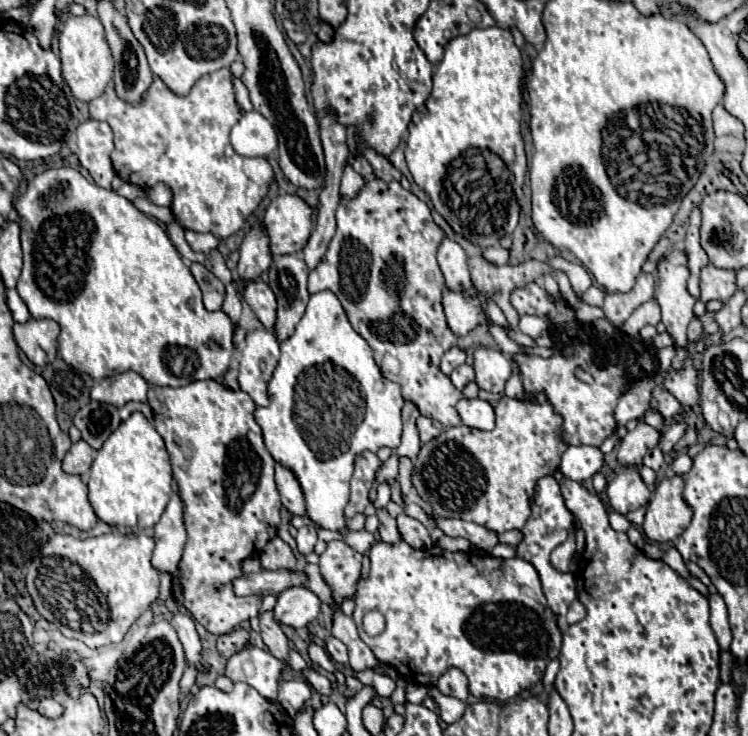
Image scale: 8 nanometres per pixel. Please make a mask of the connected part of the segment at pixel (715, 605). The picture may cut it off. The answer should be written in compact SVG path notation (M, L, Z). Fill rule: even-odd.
M719 594L709 596L709 608L711 608L711 628L715 632L715 638L719 640L721 650L729 650L731 646L731 628L727 622L727 608Z

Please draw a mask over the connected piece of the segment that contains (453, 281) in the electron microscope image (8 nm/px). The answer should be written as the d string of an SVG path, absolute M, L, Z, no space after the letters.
M443 236L437 248L437 262L445 276L445 282L451 290L465 290L471 288L471 276L465 260L465 250L451 238Z

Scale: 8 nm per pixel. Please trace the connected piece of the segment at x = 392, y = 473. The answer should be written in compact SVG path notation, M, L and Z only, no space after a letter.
M393 452L389 456L389 460L383 462L383 466L379 470L379 476L377 476L377 482L389 482L389 484L393 484L393 480L397 478L397 464L399 464L399 458Z

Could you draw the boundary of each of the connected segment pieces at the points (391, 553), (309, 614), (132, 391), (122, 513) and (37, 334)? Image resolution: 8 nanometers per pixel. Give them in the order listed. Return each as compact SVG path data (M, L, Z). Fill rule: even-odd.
M379 540L379 542L375 542L375 544L371 546L371 550L369 550L369 560L371 560L369 576L367 576L367 578L359 578L359 582L357 582L353 620L355 620L355 624L357 624L359 638L373 650L373 654L377 656L377 660L381 660L381 662L393 666L407 682L417 682L417 684L435 686L441 674L445 674L449 668L459 668L459 670L469 678L469 692L471 692L475 698L479 698L479 700L489 698L489 700L495 700L495 702L507 702L509 698L517 696L523 688L529 688L529 686L533 686L535 682L539 682L539 680L543 678L543 674L545 674L545 666L547 666L553 658L557 658L559 652L561 652L561 630L559 630L559 626L557 626L557 616L555 616L545 604L539 602L539 600L545 600L545 596L543 596L543 590L541 590L541 582L539 582L537 570L535 570L533 564L529 564L527 560L521 560L521 558L499 560L499 562L501 562L501 568L497 568L497 570L501 570L501 574L499 574L499 578L495 580L495 582L497 582L495 586L491 584L489 578L485 578L485 576L479 572L481 568L485 568L485 572L491 572L491 574L493 574L493 570L487 570L487 564L489 564L489 562L485 562L485 560L481 560L481 558L471 560L471 556L465 554L465 552L447 552L447 550L441 550L441 548L421 548L421 550L415 550L415 548L411 548L407 542L385 544L383 540ZM521 586L527 586L529 592L525 592ZM369 610L379 610L379 612L385 616L385 620L387 620L387 626L385 626L385 630L383 630L379 636L367 636L365 630L363 630L361 620L363 620L365 612L369 612Z
M293 586L285 588L285 592L277 596L277 606L273 612L281 624L303 628L319 616L319 610L321 600L309 588Z
M123 372L117 376L97 380L91 390L91 398L113 406L123 406L131 400L145 402L147 390L149 384L145 382L143 376L139 376L137 372Z
M133 412L127 420L119 424L119 428L105 440L105 444L97 450L97 456L91 464L91 476L89 476L89 502L99 516L99 520L115 524L119 528L149 528L155 526L161 518L165 504L169 502L171 494L171 462L169 454L165 450L165 442L155 430L155 426L141 414Z
M29 318L27 322L13 324L13 338L17 346L35 366L51 364L57 356L59 324L55 320Z

